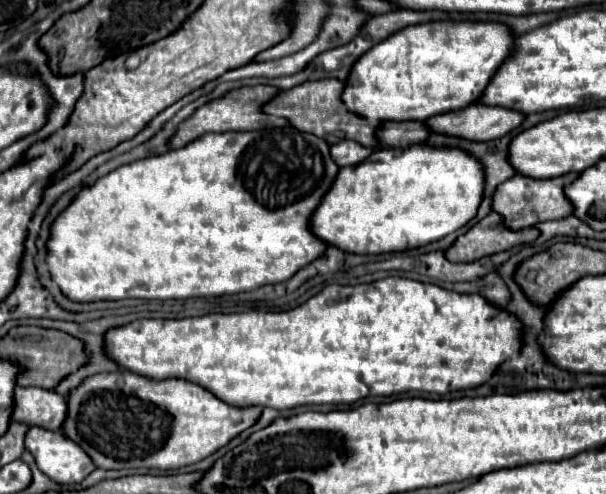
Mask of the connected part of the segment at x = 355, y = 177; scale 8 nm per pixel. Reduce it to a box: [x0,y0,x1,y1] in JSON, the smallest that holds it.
[308,145,484,255]

